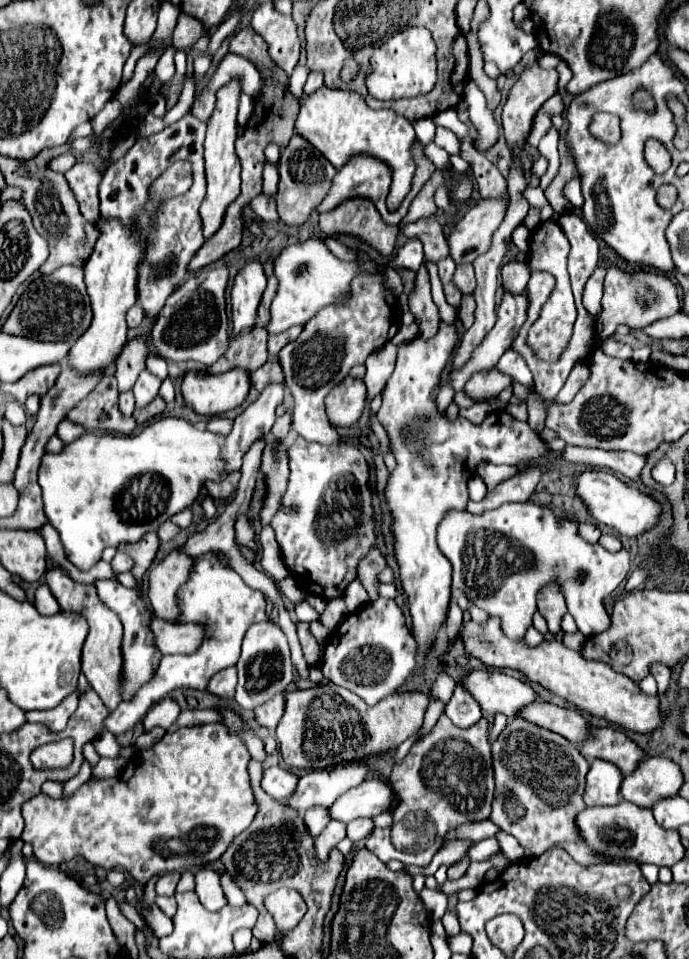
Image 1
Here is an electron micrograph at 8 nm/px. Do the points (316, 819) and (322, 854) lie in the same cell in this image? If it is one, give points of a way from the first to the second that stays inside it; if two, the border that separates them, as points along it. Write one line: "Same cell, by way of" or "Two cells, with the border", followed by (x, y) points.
Two cells, with the border (314, 838), (318, 837), (318, 835), (322, 833), (322, 831), (326, 828), (326, 825), (328, 825), (328, 823), (331, 820)

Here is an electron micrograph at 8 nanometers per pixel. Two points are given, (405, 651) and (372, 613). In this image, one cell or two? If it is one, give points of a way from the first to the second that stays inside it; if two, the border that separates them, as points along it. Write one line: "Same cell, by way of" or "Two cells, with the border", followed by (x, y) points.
Same cell, by way of (401, 654)

